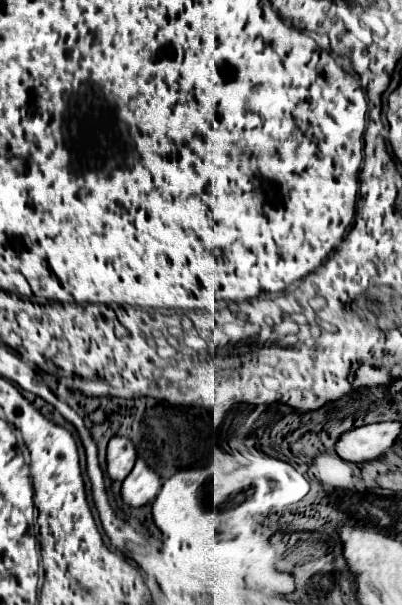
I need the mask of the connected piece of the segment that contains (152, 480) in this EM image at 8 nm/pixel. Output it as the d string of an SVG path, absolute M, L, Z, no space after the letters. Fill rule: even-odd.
M137 459L133 471L125 477L121 487L121 497L131 507L141 507L155 499L161 489L161 477L153 467L145 463L145 459Z

